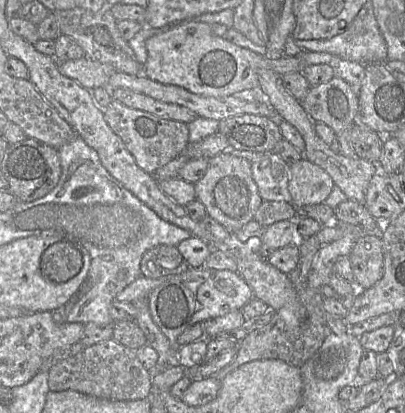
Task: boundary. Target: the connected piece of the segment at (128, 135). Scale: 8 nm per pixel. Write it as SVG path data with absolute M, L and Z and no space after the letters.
M112 99L104 109L104 118L133 155L136 164L149 174L154 173L172 159L183 154L189 144L187 123L162 118L140 109L130 108L118 100Z

